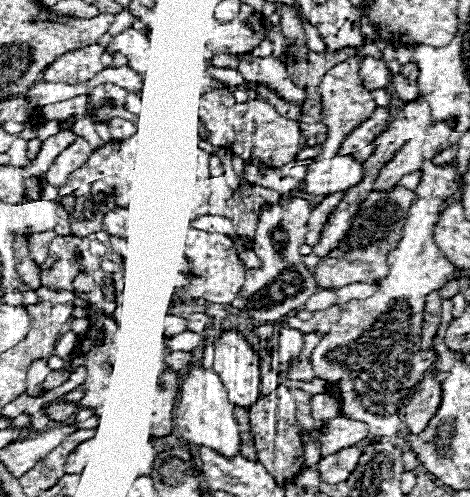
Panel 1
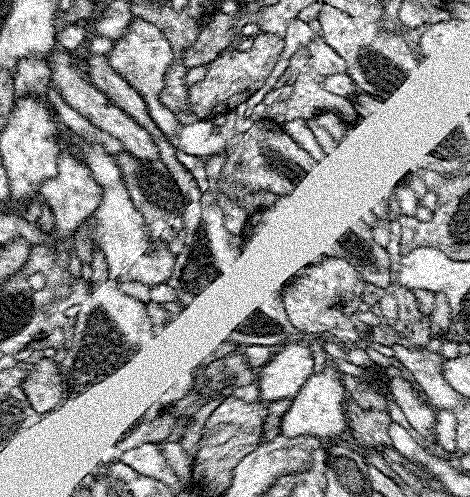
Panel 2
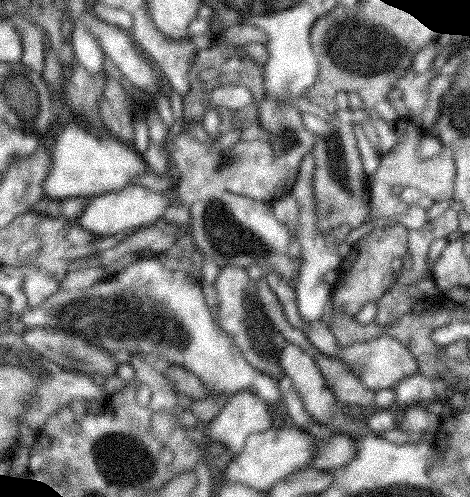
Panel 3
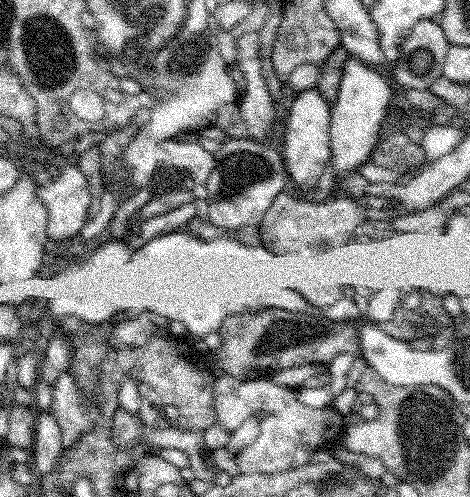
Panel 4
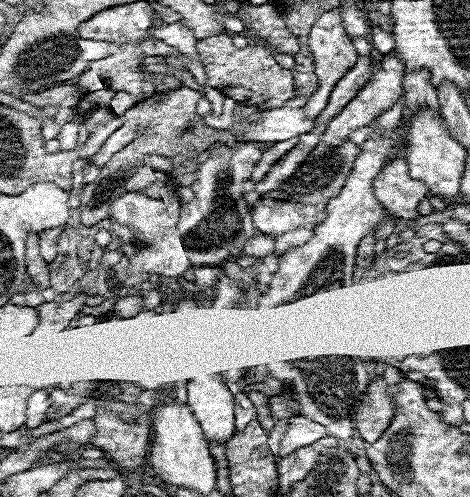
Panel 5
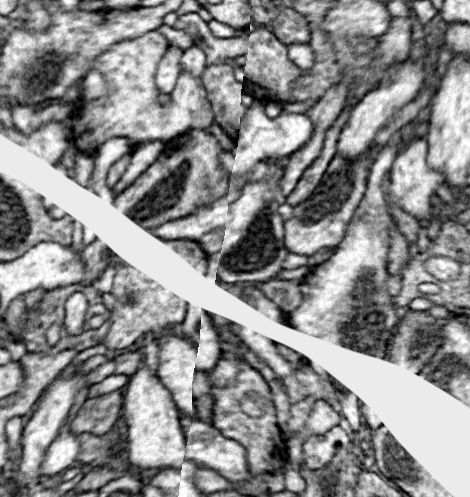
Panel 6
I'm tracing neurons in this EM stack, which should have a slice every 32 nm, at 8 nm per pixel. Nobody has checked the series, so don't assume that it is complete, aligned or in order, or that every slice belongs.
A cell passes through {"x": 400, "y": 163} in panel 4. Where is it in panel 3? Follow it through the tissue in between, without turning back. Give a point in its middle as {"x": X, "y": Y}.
{"x": 117, "y": 111}

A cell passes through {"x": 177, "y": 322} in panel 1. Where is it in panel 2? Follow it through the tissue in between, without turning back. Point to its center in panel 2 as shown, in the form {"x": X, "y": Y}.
{"x": 358, "y": 358}

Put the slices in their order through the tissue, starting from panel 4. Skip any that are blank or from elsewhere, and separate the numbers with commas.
4, 6, 3, 2, 5, 1

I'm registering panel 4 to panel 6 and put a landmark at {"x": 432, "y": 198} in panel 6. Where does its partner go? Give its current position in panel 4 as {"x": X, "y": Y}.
{"x": 55, "y": 175}

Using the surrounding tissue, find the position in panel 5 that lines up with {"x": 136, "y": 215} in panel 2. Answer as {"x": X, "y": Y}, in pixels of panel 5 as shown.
{"x": 334, "y": 201}

